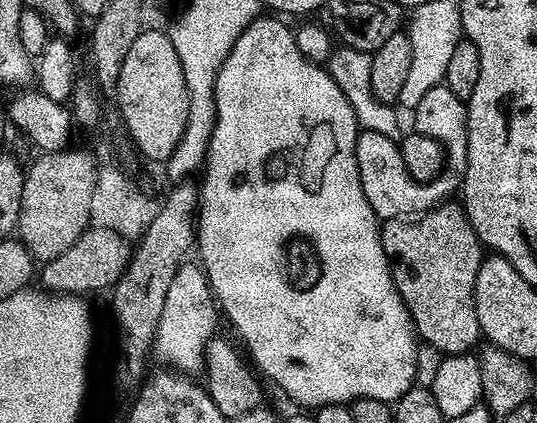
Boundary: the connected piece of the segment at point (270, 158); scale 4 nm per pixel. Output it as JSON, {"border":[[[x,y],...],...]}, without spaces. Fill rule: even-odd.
{"border":[[[259,16],[252,24],[248,24],[248,28],[244,28],[244,32],[240,32],[232,52],[228,52],[228,60],[224,60],[216,78],[214,95],[218,115],[206,153],[206,175],[200,181],[200,201],[196,215],[196,250],[202,253],[200,265],[206,271],[206,279],[210,282],[210,289],[221,313],[230,317],[235,332],[242,337],[244,350],[246,345],[245,353],[252,359],[261,377],[271,378],[292,401],[302,405],[299,407],[353,404],[358,398],[393,404],[415,385],[420,339],[414,329],[412,316],[394,283],[392,262],[382,247],[380,219],[376,212],[372,212],[372,204],[368,204],[368,196],[364,196],[364,188],[360,184],[360,172],[356,164],[356,140],[360,133],[358,120],[352,105],[345,99],[328,70],[319,63],[309,62],[302,55],[294,39],[294,30],[286,27],[281,17],[270,17],[274,18]]]}

